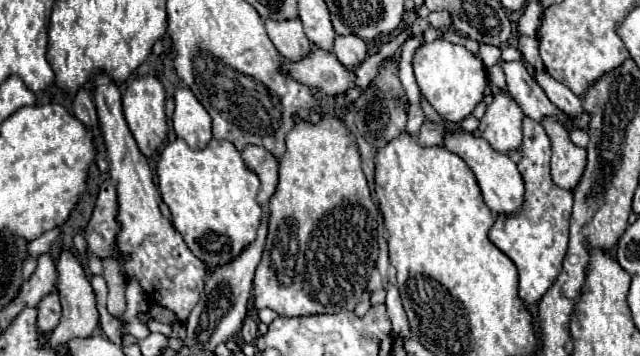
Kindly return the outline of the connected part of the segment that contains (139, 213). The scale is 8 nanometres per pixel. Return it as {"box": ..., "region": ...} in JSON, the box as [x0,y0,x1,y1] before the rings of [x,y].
{"box":[92,75,206,323],"region":[[[98,75],[94,81],[92,97],[98,109],[100,131],[106,143],[110,177],[118,181],[118,251],[128,253],[132,257],[126,263],[120,263],[122,273],[128,279],[138,279],[150,301],[156,301],[162,307],[172,309],[176,317],[184,323],[192,307],[198,303],[198,293],[206,281],[206,267],[198,257],[194,257],[194,253],[186,247],[180,233],[172,229],[170,221],[164,219],[158,209],[160,195],[154,187],[152,171],[122,115],[120,85],[112,83],[106,75]]]}

